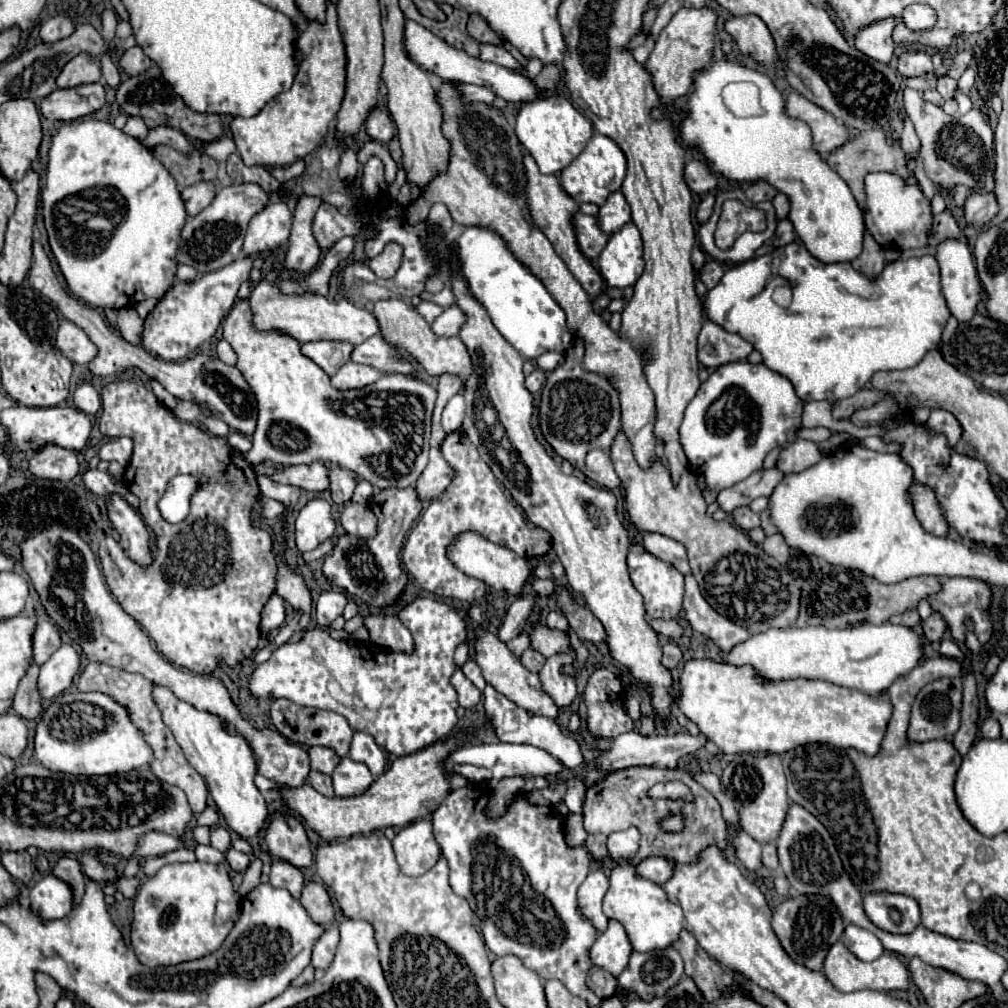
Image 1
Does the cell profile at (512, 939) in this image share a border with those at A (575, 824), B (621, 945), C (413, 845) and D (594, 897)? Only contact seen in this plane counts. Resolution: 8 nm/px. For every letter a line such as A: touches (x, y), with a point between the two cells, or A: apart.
A: touches (565, 836)
B: touches (589, 951)
C: touches (434, 836)
D: touches (579, 908)

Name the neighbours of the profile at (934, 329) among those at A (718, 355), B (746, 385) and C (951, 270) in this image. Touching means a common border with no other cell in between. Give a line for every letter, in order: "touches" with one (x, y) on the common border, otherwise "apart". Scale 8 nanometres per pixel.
A: touches (729, 330)
B: touches (786, 378)
C: touches (941, 287)

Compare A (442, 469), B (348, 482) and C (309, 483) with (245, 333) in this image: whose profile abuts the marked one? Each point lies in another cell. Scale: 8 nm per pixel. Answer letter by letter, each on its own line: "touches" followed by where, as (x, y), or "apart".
A: touches (424, 467)
B: touches (343, 467)
C: touches (304, 463)

